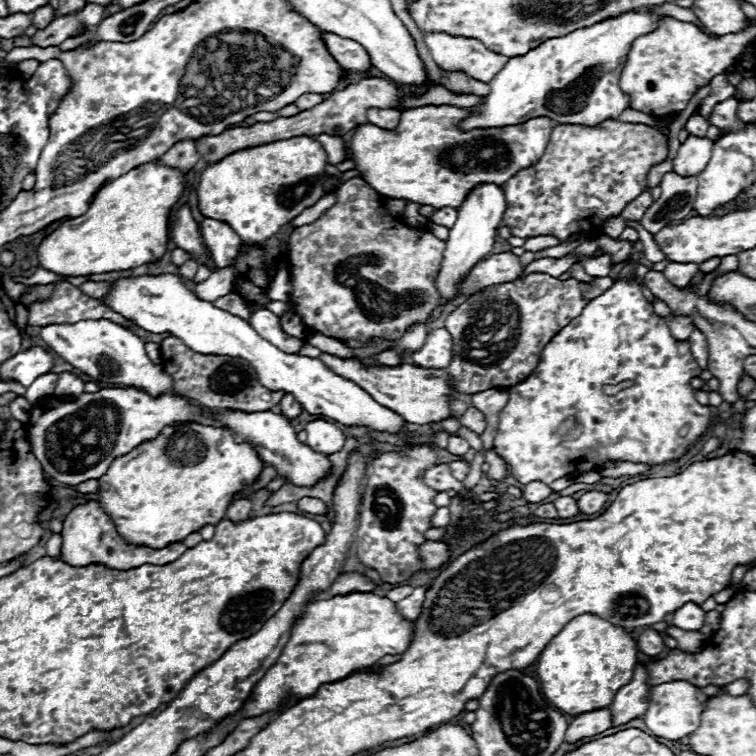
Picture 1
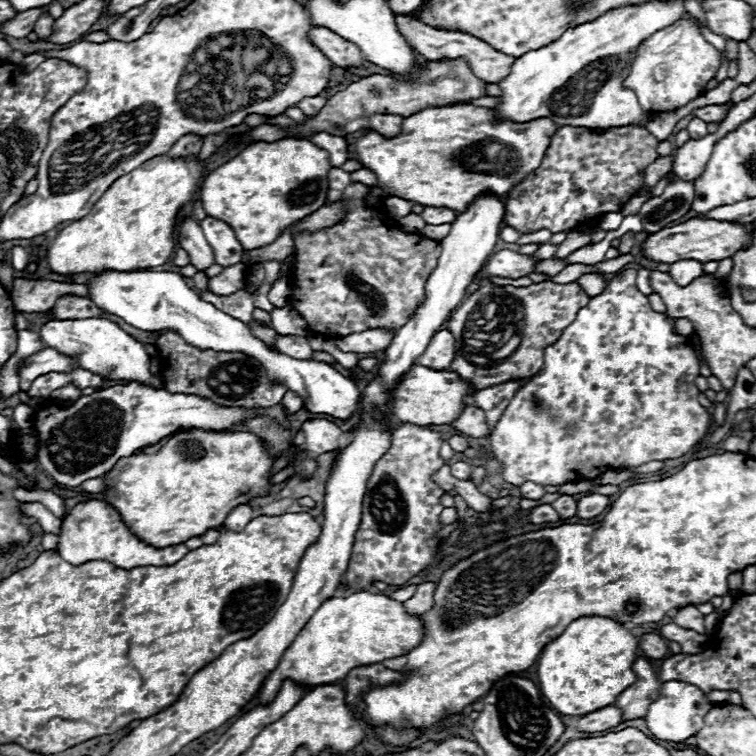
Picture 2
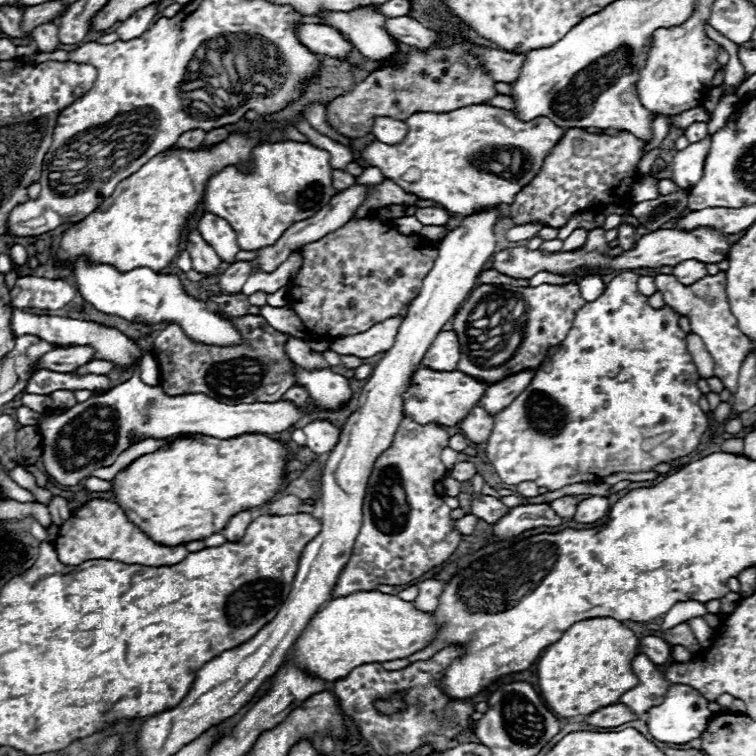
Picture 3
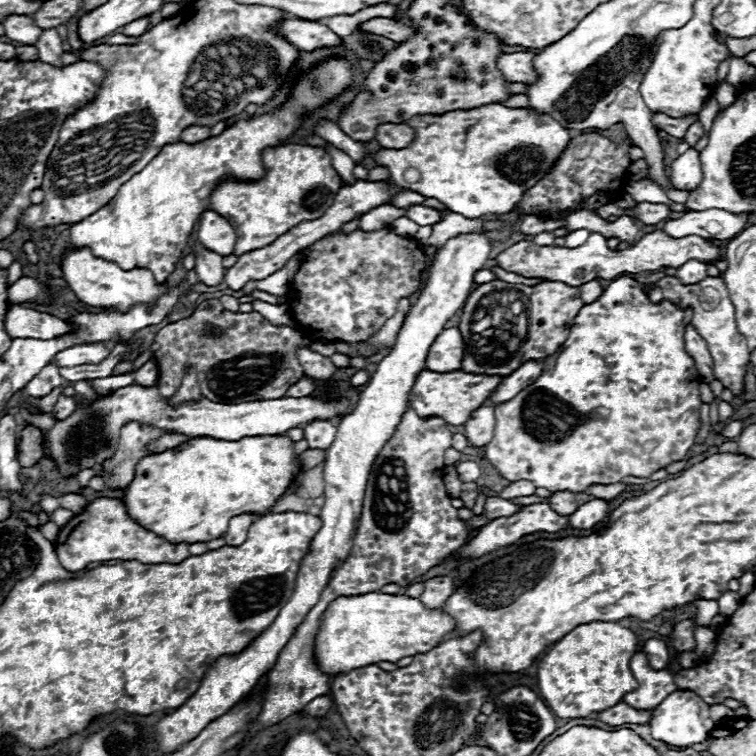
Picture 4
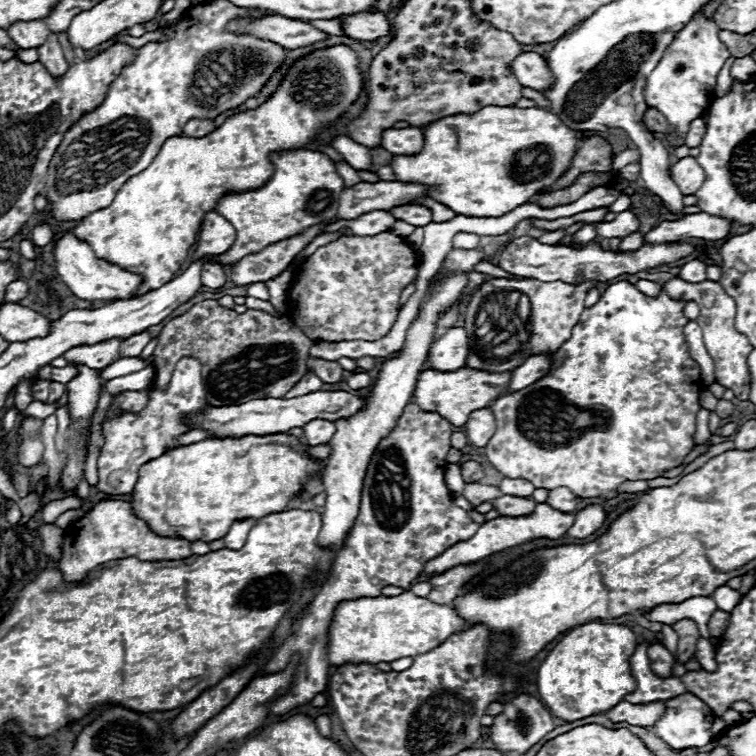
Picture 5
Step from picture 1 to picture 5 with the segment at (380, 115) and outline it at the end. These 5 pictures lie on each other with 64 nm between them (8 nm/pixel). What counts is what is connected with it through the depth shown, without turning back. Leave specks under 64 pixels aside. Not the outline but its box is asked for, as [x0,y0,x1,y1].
[382,128,424,156]

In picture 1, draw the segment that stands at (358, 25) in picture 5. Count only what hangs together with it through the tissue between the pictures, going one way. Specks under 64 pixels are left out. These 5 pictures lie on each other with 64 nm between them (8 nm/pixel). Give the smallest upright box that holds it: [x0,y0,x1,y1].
[422,32,510,82]

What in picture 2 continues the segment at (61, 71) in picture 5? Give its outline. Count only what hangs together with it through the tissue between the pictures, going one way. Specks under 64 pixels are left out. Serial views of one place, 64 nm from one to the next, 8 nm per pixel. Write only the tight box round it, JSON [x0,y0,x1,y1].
[34,14,54,40]

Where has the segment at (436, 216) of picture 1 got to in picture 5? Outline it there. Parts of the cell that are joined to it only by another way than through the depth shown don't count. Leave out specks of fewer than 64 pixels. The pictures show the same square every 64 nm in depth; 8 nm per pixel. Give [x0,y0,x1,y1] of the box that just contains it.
[390,206,432,226]

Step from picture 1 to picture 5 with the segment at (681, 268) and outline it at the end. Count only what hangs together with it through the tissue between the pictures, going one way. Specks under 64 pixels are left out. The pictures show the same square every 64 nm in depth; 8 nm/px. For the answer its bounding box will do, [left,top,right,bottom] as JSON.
[680,260,706,282]

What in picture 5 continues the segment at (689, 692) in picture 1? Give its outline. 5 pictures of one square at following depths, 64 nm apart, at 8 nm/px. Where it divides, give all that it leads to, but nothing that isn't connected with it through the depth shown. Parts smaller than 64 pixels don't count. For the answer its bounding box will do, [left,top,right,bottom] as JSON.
[654,694,712,750]

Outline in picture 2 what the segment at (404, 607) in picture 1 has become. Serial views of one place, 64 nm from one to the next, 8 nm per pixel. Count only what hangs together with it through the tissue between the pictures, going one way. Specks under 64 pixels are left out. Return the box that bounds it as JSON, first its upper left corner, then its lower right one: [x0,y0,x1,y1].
[404,582,436,614]

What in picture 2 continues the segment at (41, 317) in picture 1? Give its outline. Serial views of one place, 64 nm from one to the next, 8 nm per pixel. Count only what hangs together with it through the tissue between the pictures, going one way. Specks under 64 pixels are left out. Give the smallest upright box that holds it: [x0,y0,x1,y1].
[52,296,104,320]

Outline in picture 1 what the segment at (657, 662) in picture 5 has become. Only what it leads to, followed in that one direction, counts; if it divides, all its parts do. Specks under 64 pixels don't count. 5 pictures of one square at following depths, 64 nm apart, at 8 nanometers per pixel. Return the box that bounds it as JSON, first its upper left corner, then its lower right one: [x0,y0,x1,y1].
[638,630,666,656]

